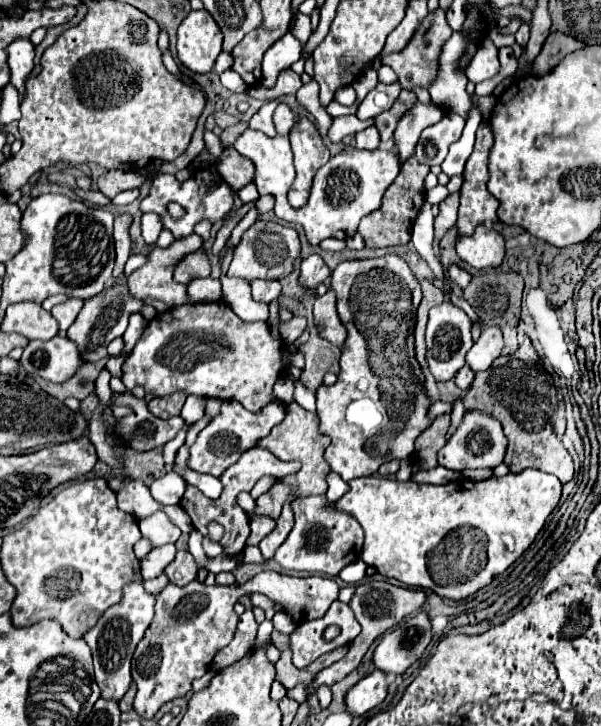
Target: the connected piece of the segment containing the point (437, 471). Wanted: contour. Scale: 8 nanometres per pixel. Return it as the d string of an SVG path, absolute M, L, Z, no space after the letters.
M438 466L434 470L428 470L428 472L416 472L412 476L412 480L420 482L420 484L448 484L448 482L458 480L458 478L460 478L460 472L448 472L442 466Z

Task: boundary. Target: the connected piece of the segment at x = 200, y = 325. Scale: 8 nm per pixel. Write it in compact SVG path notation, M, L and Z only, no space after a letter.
M224 300L186 304L156 314L148 322L128 360L122 364L122 382L128 390L132 390L134 386L144 386L146 392L154 392L156 396L166 396L182 390L186 394L198 394L206 398L238 400L250 412L260 412L266 404L278 400L278 396L274 394L274 384L282 374L286 374L282 348L284 342L270 336L268 322L244 322L230 310Z

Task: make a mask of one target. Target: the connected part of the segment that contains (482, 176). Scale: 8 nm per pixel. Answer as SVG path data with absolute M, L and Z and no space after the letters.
M482 122L480 128L476 130L476 144L474 152L470 154L464 170L464 184L460 190L460 208L458 208L458 232L462 234L472 234L476 224L484 224L486 220L498 220L496 216L496 198L488 192L486 182L488 182L488 154L492 148L492 130L488 122Z

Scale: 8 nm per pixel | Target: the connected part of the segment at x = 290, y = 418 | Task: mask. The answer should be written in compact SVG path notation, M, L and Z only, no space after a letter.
M296 402L288 404L286 406L286 418L272 428L272 432L260 440L258 446L262 448L268 448L276 458L298 458L302 462L302 470L296 474L296 476L290 476L290 478L284 478L280 480L278 486L273 486L268 492L261 495L256 499L256 509L253 519L258 515L269 516L274 519L278 519L284 502L290 496L316 496L316 494L326 494L326 476L330 472L330 466L328 462L324 460L324 450L331 444L331 438L324 436L319 432L319 418L316 413L304 410L302 406L298 406Z

